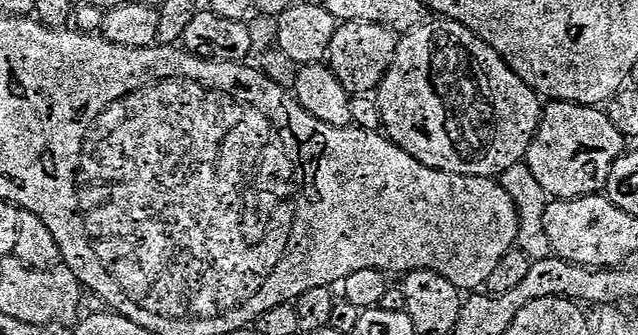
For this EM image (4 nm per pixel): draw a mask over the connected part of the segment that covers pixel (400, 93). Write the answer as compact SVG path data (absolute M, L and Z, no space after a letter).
M452 21L433 22L437 23L427 24L428 22L426 22L424 25L418 25L408 33L400 36L391 69L387 72L385 80L381 82L380 87L375 92L377 107L381 110L381 123L385 126L383 128L384 134L397 146L402 147L408 155L415 157L415 161L427 165L432 171L442 171L448 175L483 177L484 179L500 177L505 171L511 169L512 166L520 164L528 156L529 146L533 143L533 137L539 122L539 111L536 111L529 103L523 104L522 107L517 103L509 103L509 98L516 93L519 83L516 78L509 76L509 67L503 61L503 57L499 57L499 53L495 53L495 49L491 49L481 38L471 34L463 25Z

